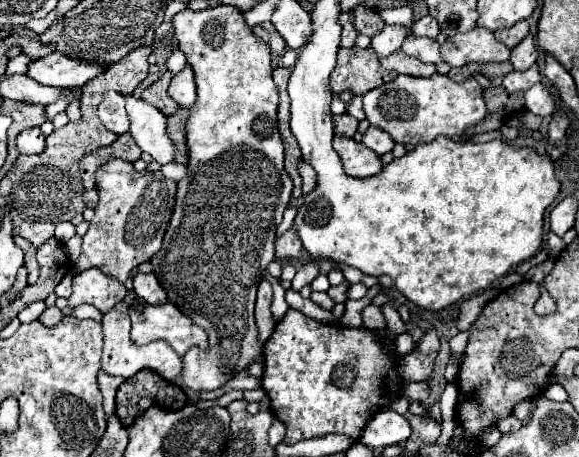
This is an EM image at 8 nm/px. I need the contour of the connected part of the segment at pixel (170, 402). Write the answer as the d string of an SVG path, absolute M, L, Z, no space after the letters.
M139 371L139 375L127 379L117 391L117 417L123 427L131 427L135 419L153 405L163 409L183 409L187 401L181 387L167 383L153 371Z

